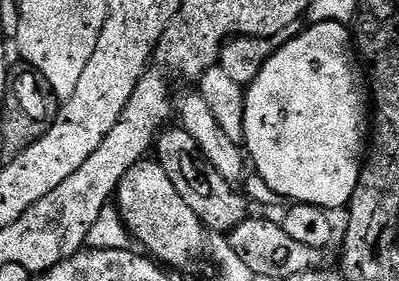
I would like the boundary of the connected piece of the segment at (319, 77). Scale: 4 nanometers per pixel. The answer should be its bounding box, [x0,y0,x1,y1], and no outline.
[242,21,373,211]

